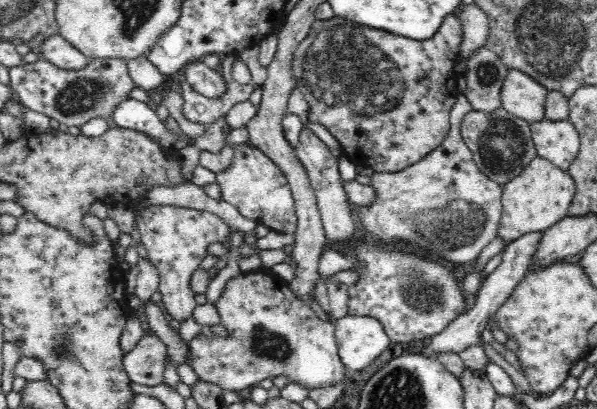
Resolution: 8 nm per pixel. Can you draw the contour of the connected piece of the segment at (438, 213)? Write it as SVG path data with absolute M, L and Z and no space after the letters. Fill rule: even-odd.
M458 95L451 109L451 127L443 145L400 172L374 172L370 176L376 203L372 206L351 205L363 235L380 244L390 245L396 239L416 243L428 253L437 253L454 263L474 262L482 249L498 237L503 187L478 169L461 137L460 121L472 110L468 98Z

